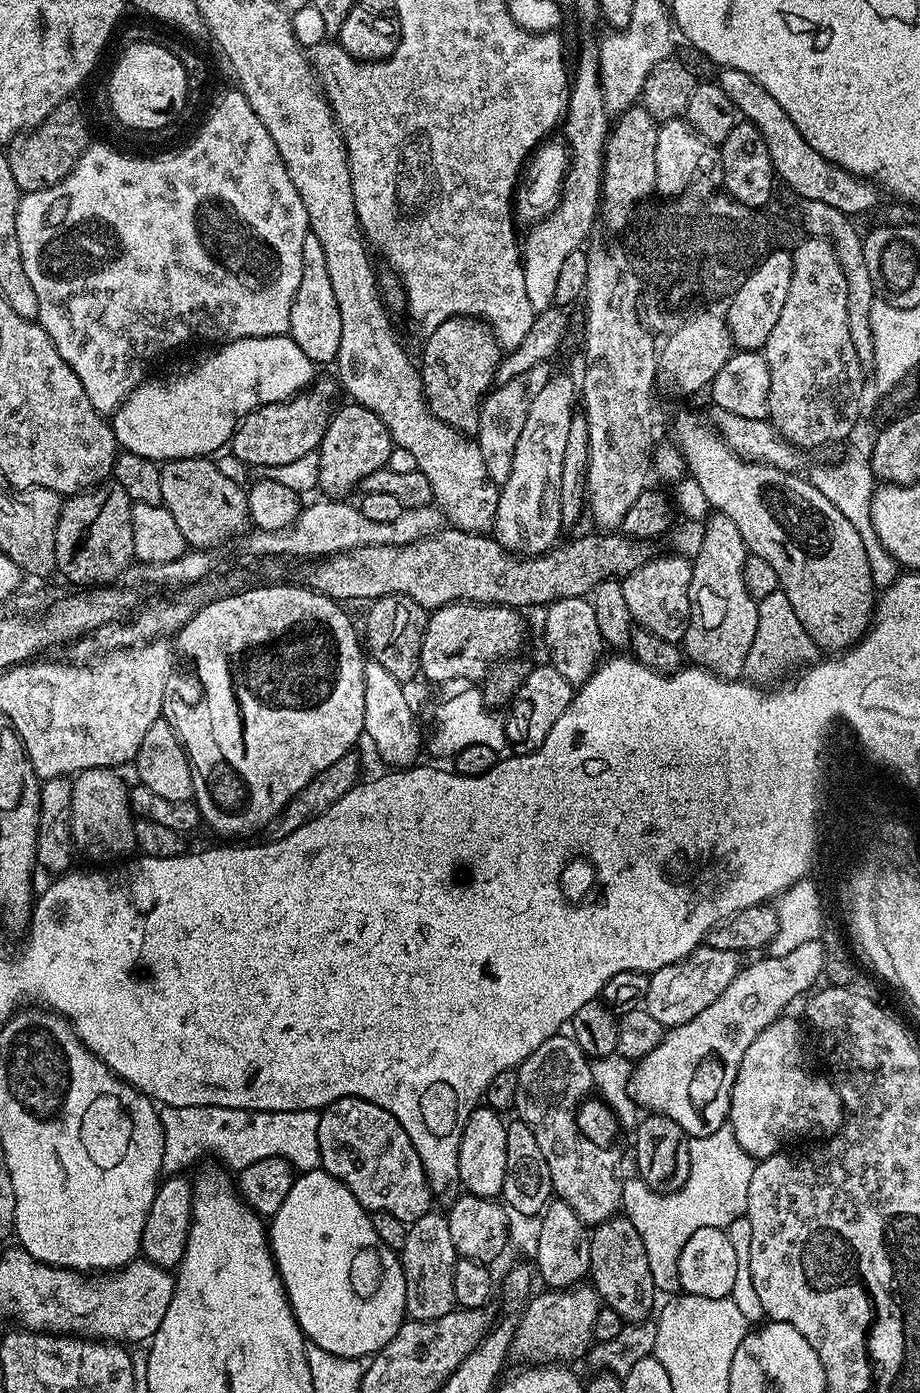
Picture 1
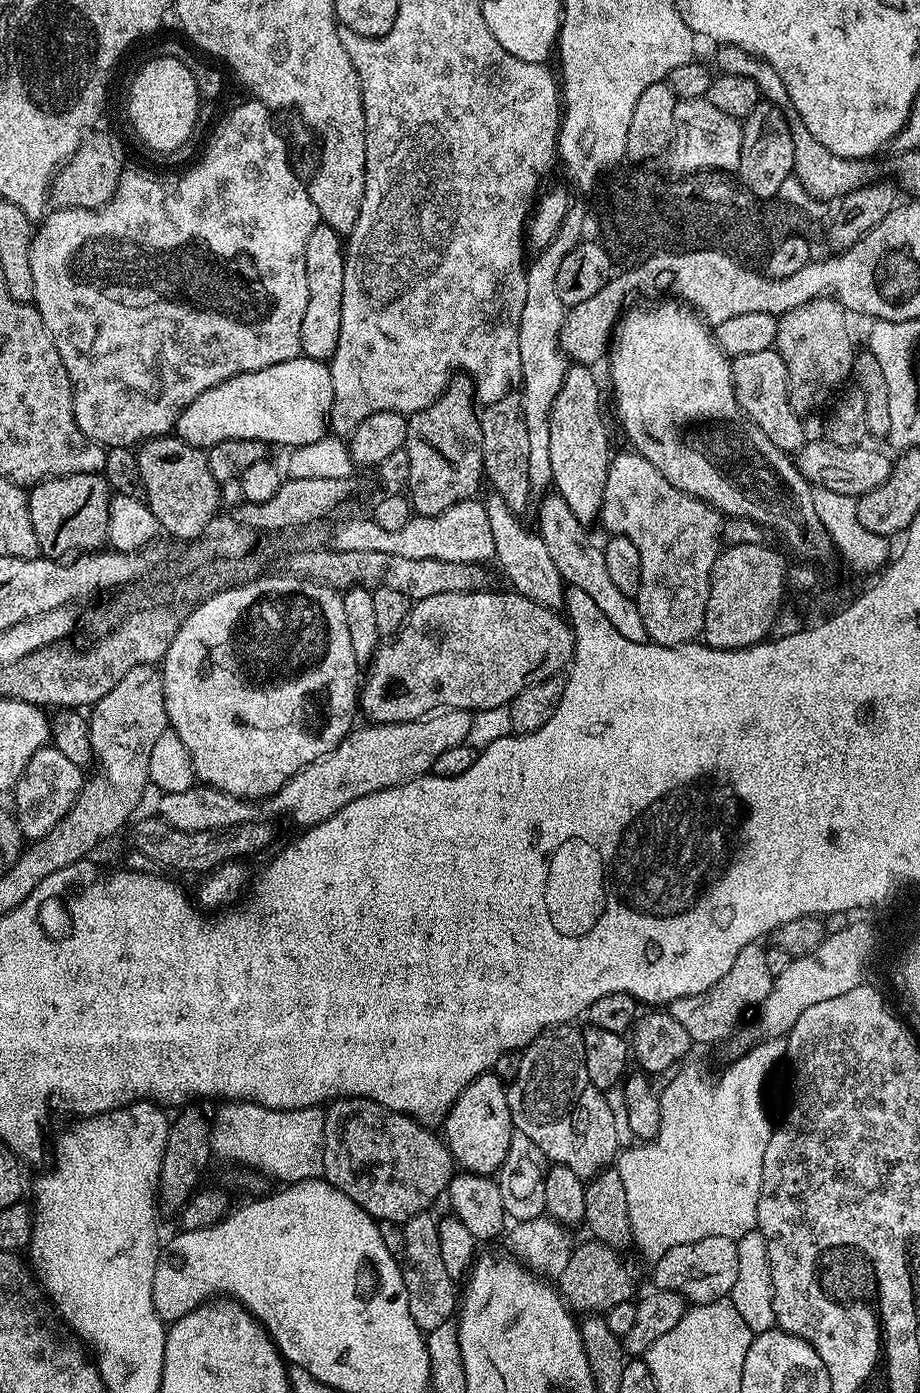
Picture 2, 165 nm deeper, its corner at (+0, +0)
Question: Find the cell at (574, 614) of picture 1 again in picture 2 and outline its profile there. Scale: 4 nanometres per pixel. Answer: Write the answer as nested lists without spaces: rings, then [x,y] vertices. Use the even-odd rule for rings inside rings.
[[[489,491],[488,497],[483,497],[482,503],[486,510],[486,518],[490,518],[490,531],[494,534],[495,563],[500,563],[504,576],[511,587],[519,591],[521,596],[530,598],[530,602],[538,602],[553,610],[564,607],[564,580],[558,574],[558,566],[554,566],[554,558],[550,558],[550,550],[546,550],[546,542],[542,542],[539,531],[527,528],[521,517],[496,491]]]

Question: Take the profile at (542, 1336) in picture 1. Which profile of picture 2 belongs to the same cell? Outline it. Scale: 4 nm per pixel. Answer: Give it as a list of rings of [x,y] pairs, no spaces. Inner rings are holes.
[[[588,1238],[585,1244],[577,1243],[570,1254],[566,1270],[562,1270],[558,1281],[558,1291],[564,1303],[576,1314],[603,1314],[618,1302],[632,1300],[632,1272],[623,1260],[621,1253],[602,1244],[595,1238]]]

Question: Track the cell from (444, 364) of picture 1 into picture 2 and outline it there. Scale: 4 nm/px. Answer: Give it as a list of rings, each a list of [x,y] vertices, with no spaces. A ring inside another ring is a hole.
[[[453,375],[449,379],[447,388],[429,408],[423,408],[408,416],[406,442],[403,448],[410,454],[410,482],[406,489],[406,495],[415,515],[437,516],[442,514],[442,510],[450,510],[450,506],[463,500],[471,500],[477,495],[476,491],[480,488],[480,480],[482,484],[485,479],[482,430],[480,429],[478,408],[474,403],[474,389],[467,376]]]

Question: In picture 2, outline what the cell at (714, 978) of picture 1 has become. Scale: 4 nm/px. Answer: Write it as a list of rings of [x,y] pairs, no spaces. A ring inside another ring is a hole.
[[[759,943],[746,946],[742,954],[738,954],[734,966],[730,966],[730,970],[726,970],[724,977],[710,990],[697,996],[678,998],[670,1006],[672,1016],[678,1018],[686,1034],[690,1034],[697,1045],[716,1044],[726,1039],[735,1030],[740,1015],[747,1008],[755,1009],[763,1004],[770,994],[774,983],[774,968],[768,965],[768,956],[760,947]]]

